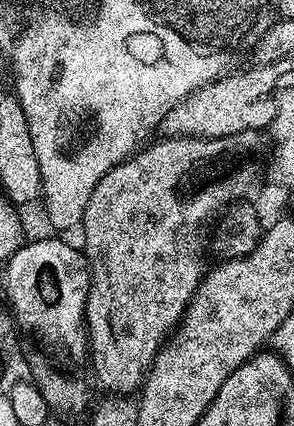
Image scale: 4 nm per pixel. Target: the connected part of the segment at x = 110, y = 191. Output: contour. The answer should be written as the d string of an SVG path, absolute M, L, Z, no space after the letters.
M247 129L241 133L226 135L225 137L165 136L163 140L153 140L151 143L145 144L143 148L133 153L127 161L123 161L121 165L115 165L113 169L108 170L106 175L102 175L102 179L96 184L94 191L87 197L88 205L84 209L82 218L84 245L82 244L82 252L87 257L90 266L90 288L88 290L85 320L91 352L104 353L104 365L99 370L99 374L104 376L104 379L99 384L105 390L109 390L112 385L128 385L128 381L132 381L132 377L136 377L136 373L148 373L157 353L161 350L161 346L168 341L170 334L183 320L184 313L187 311L192 297L195 296L196 290L206 274L204 261L196 254L204 249L203 225L210 224L212 220L215 222L225 212L223 209L228 204L228 208L233 204L234 199L244 199L249 196L248 192L260 181L260 165L256 161L262 160L263 157L265 160L266 157L265 134L254 129Z

